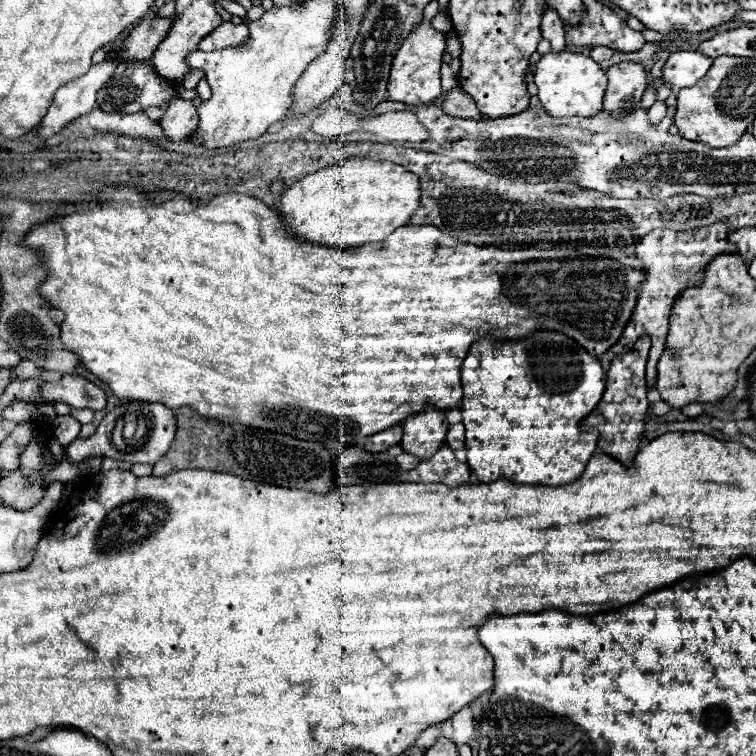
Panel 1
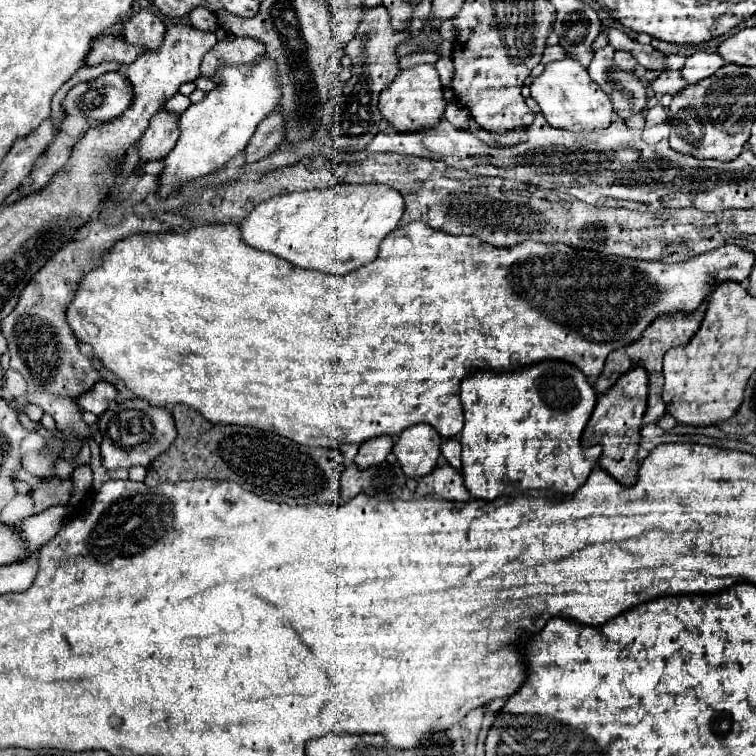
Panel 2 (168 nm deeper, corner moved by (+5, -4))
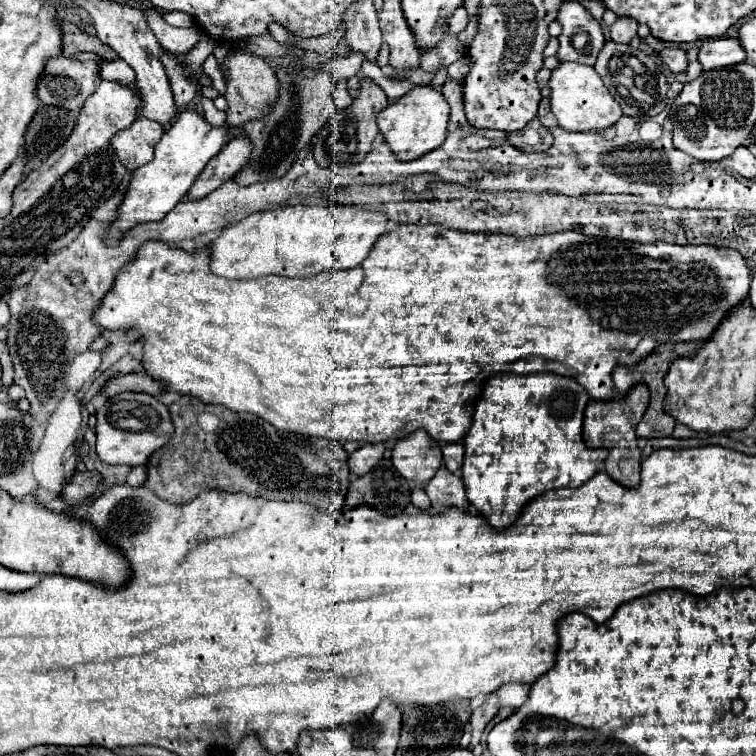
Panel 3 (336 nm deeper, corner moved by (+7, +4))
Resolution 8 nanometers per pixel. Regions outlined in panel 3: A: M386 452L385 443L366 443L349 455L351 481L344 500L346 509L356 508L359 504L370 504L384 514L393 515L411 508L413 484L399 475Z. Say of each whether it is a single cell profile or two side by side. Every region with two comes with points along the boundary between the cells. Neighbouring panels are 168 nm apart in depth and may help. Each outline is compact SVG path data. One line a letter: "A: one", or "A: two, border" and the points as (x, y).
A: two, border (385, 454), (365, 473), (351, 478)

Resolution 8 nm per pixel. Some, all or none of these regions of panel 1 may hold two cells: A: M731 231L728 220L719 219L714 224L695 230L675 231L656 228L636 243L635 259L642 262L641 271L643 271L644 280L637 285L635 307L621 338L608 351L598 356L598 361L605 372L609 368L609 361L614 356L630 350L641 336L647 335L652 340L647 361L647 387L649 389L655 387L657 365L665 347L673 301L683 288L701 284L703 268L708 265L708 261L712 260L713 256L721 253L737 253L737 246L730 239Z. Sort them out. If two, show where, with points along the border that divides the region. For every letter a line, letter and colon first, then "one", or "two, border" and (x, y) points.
A: one

